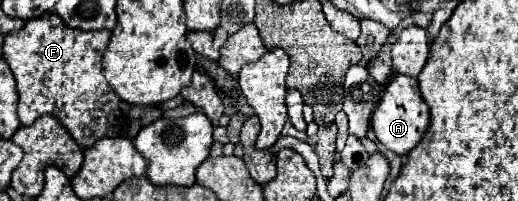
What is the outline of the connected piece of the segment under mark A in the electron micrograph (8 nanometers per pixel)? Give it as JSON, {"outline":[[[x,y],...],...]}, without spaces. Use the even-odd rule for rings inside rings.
{"outline":[[[400,74],[392,76],[378,108],[372,114],[372,128],[376,132],[378,142],[382,142],[394,154],[400,154],[400,156],[408,154],[420,142],[424,130],[428,128],[428,122],[430,122],[430,110],[420,94],[418,80],[410,76],[400,76]]]}

